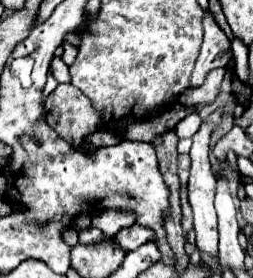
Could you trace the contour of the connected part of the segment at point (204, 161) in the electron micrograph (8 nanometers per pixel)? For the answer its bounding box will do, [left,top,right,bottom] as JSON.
[188,111,222,255]

